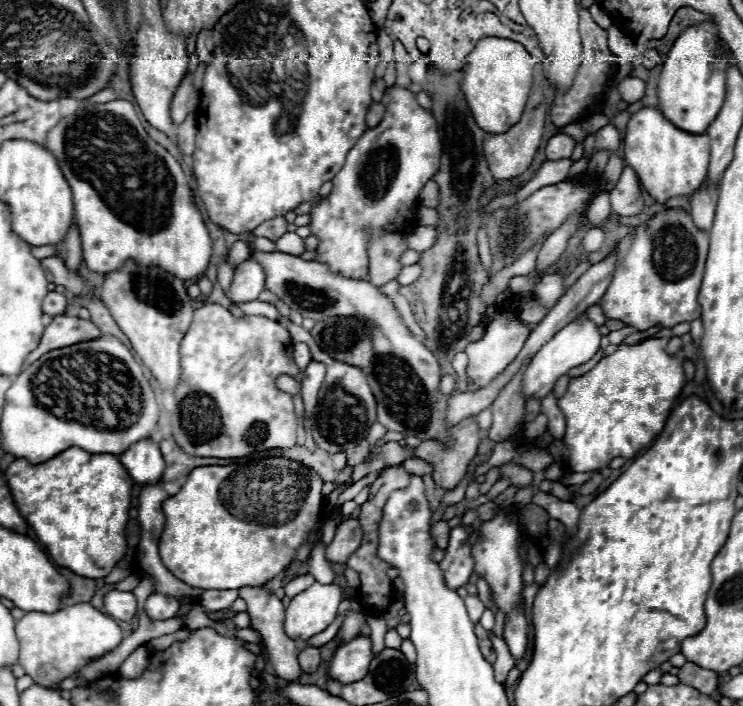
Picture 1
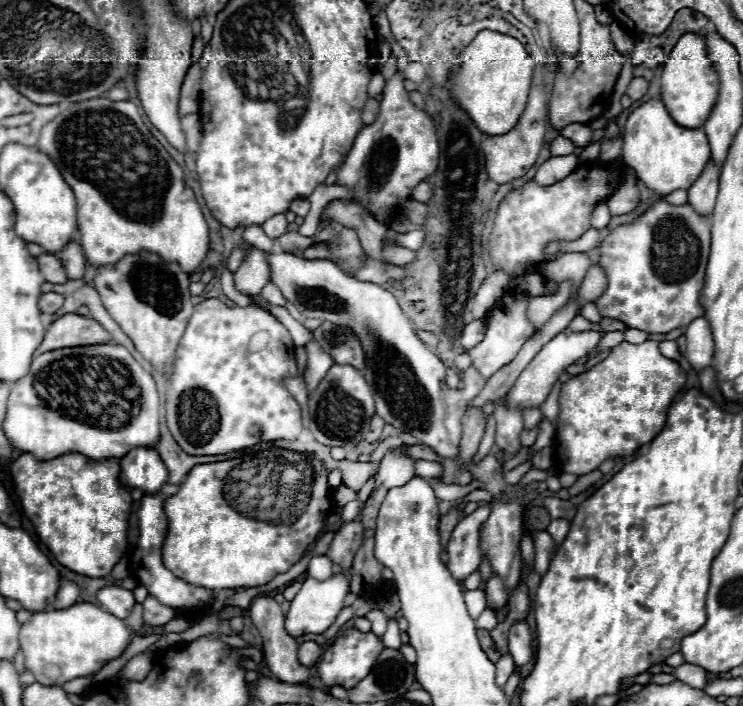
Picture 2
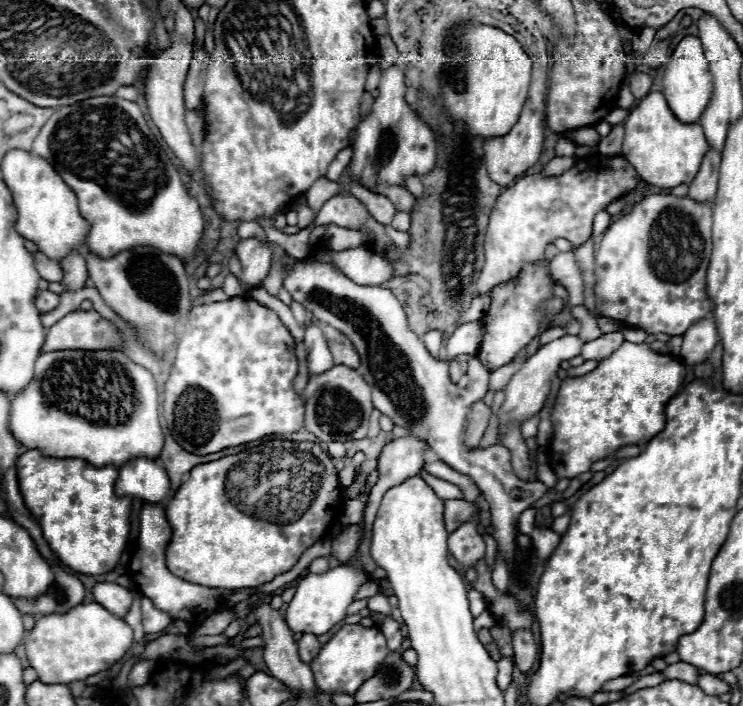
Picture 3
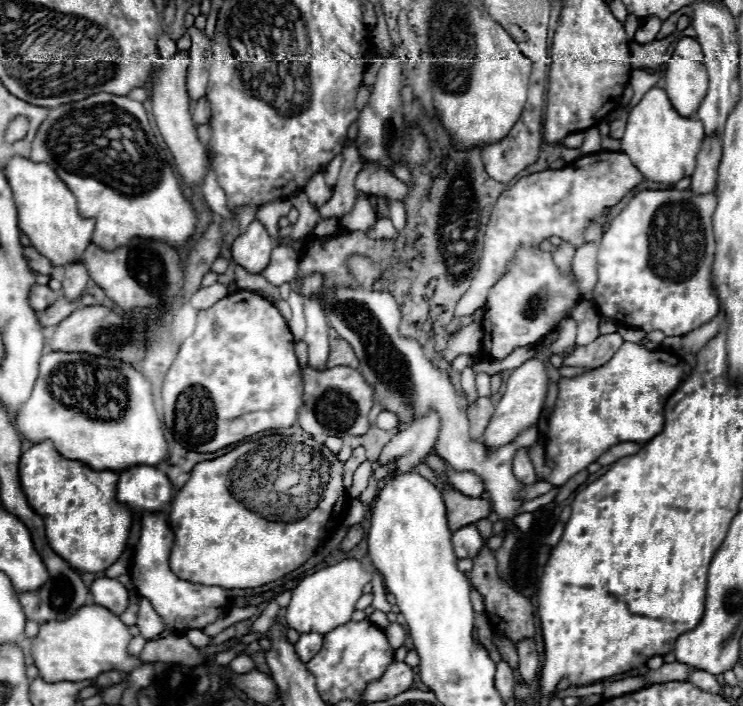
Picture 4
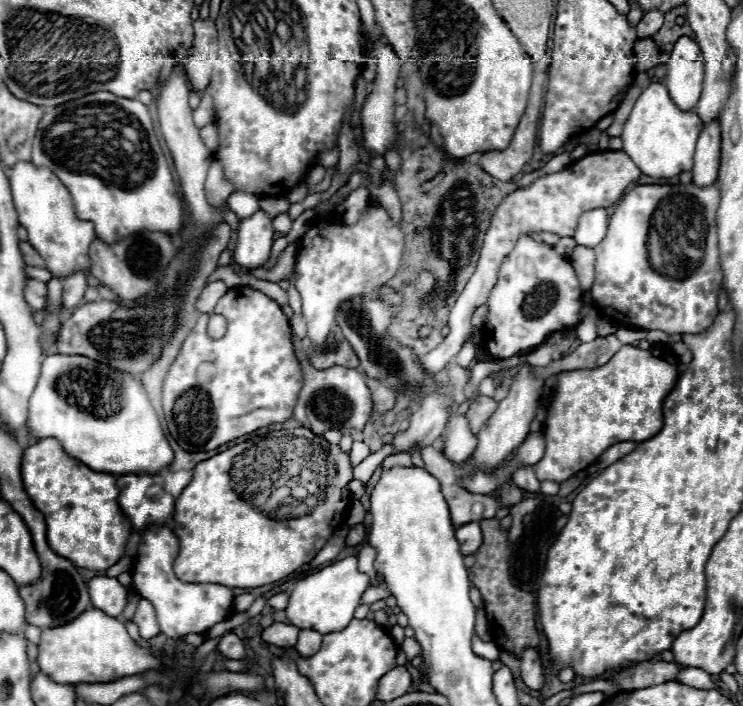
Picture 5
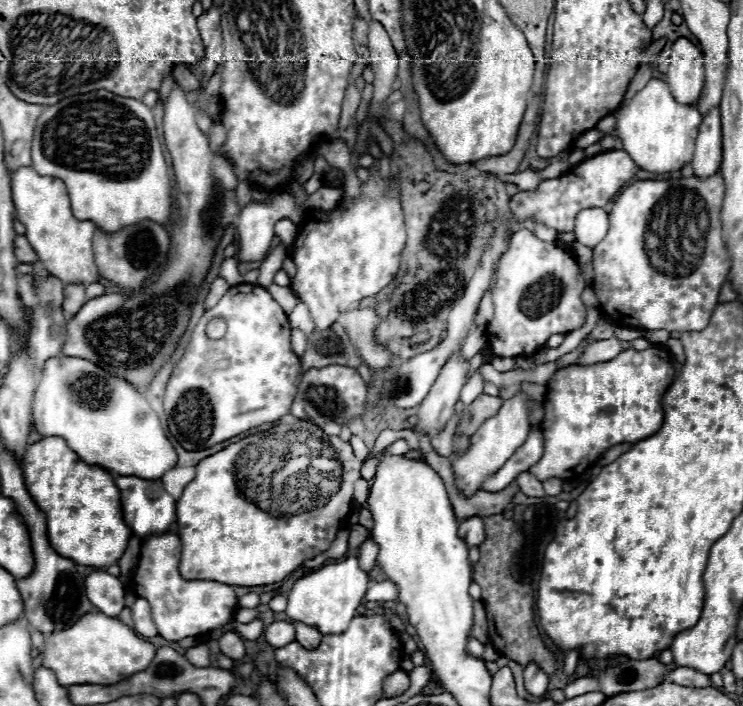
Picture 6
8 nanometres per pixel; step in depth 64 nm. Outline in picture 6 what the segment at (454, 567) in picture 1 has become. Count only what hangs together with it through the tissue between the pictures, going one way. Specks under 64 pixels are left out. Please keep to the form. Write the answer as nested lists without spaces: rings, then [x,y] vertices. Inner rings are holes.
[[[474,516],[474,518],[462,520],[462,522],[460,522],[460,528],[458,528],[458,536],[466,542],[468,548],[472,548],[472,546],[480,546],[480,544],[486,540],[482,518]]]

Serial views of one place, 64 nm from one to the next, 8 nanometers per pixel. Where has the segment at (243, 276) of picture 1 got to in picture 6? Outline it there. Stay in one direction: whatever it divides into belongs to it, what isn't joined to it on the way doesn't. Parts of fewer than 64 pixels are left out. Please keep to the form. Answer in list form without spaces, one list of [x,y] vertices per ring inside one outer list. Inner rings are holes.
[[[288,192],[272,194],[272,204],[254,202],[240,212],[238,218],[238,234],[240,234],[240,252],[238,260],[242,262],[258,262],[264,260],[274,238],[274,224],[280,218],[290,218],[300,222],[304,216],[302,210],[296,208],[294,198]]]

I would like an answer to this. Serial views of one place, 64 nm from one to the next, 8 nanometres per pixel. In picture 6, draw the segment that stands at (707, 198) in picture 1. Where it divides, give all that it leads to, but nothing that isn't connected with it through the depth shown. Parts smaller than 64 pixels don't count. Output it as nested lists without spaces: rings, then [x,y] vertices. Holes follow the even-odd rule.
[[[712,108],[700,124],[696,138],[696,152],[692,160],[694,176],[708,178],[720,170],[722,162],[722,130],[720,130],[720,110]]]

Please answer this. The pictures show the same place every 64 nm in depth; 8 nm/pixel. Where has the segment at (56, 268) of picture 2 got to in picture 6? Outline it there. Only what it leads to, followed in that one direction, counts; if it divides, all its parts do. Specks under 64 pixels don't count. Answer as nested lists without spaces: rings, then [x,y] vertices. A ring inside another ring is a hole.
[[[16,236],[14,244],[16,244],[16,256],[18,256],[20,262],[24,262],[24,264],[34,264],[34,262],[38,262],[38,256],[36,256],[34,248],[28,244],[26,236]]]

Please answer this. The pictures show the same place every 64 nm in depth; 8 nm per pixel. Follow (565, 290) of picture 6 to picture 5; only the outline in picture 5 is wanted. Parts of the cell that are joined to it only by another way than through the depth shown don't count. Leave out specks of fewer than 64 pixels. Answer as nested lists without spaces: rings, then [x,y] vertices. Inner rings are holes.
[[[520,236],[514,250],[504,258],[498,282],[488,298],[488,320],[482,328],[484,344],[494,358],[510,358],[540,346],[548,334],[578,324],[582,290],[568,260],[562,260],[552,246]]]

